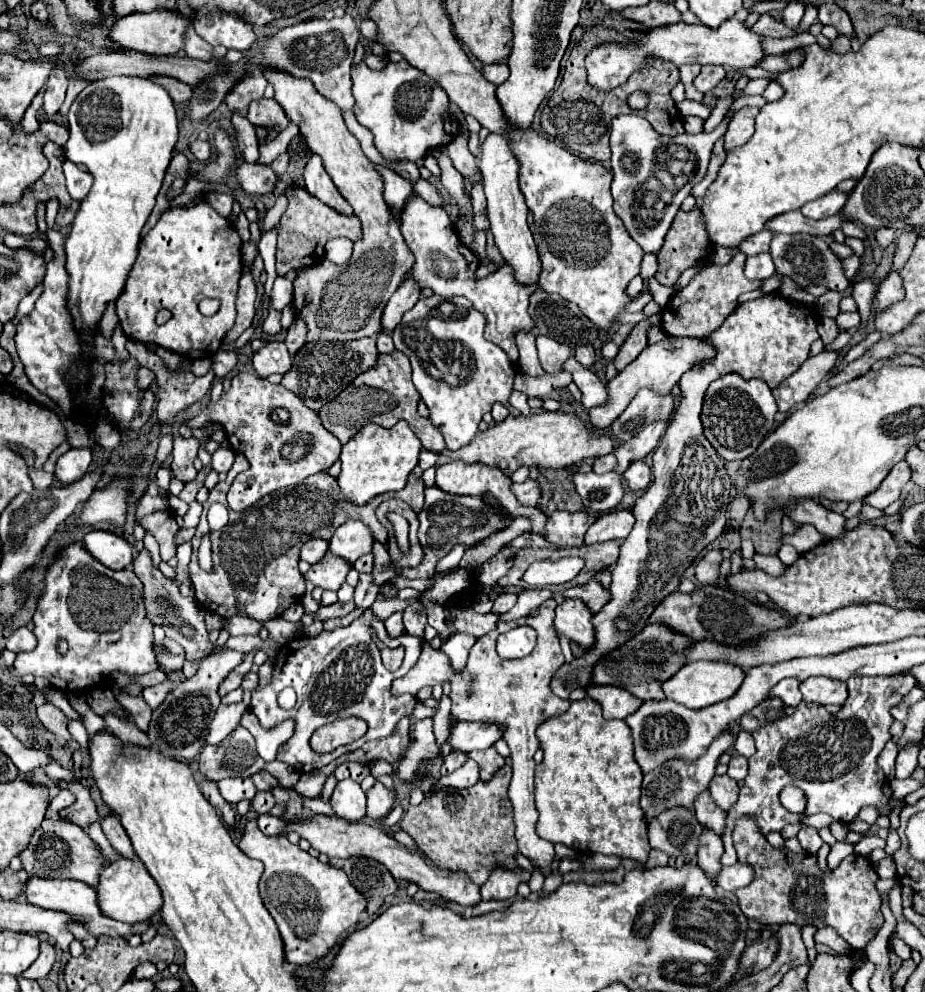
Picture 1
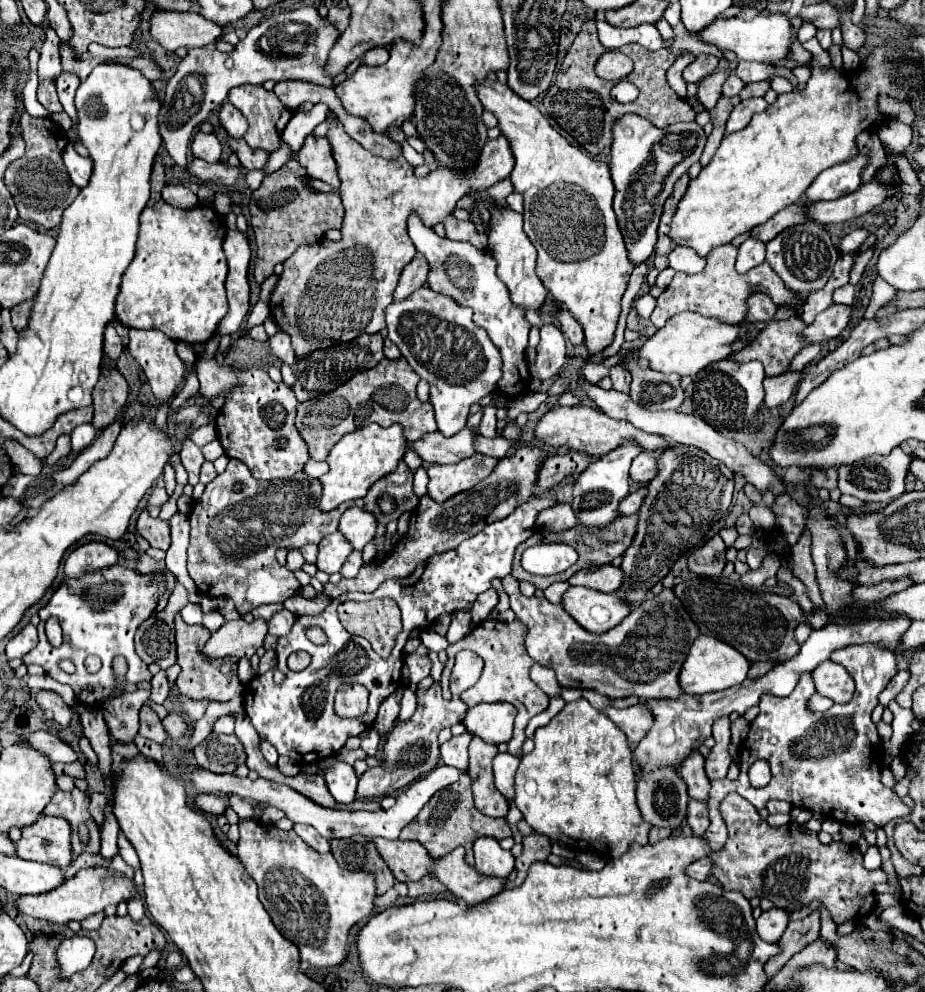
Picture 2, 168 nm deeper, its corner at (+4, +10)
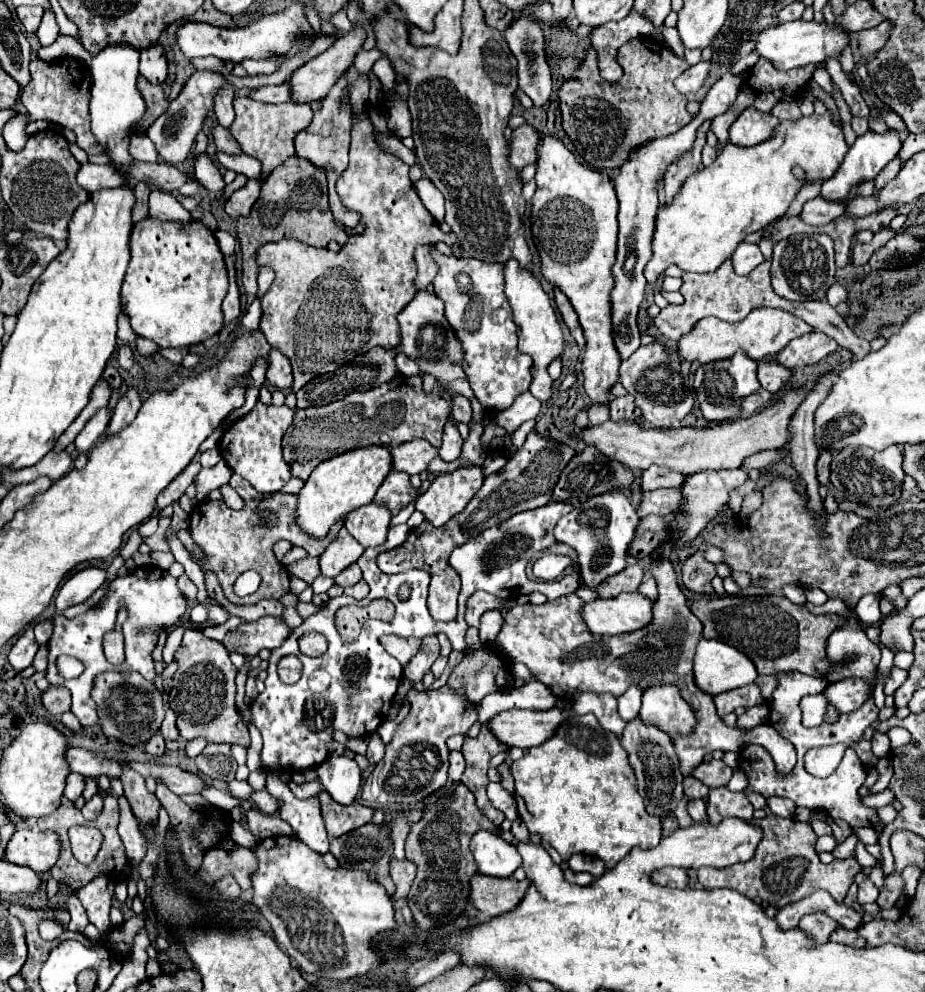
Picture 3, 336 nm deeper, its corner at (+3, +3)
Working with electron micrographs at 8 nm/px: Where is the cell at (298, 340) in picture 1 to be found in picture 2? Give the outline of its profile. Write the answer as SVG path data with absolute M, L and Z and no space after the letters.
M276 332L274 336L268 338L268 344L270 344L270 354L274 358L278 358L280 362L284 362L288 366L294 366L296 364L296 354L294 354L292 344L290 344L290 338L286 334Z

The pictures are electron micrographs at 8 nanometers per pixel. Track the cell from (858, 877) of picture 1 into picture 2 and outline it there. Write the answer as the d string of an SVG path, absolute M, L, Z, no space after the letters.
M728 794L722 800L720 812L726 820L728 826L728 840L724 844L724 848L710 852L708 858L712 860L712 874L718 878L718 882L726 888L726 890L738 890L742 892L748 900L758 896L758 898L768 898L772 900L776 906L784 906L784 910L800 910L804 904L808 904L810 900L818 898L822 900L834 922L842 924L844 920L858 920L866 914L872 914L872 910L876 908L876 898L872 898L872 884L876 882L888 882L888 876L882 868L878 870L870 870L868 876L870 880L866 882L864 874L864 864L862 864L862 854L858 852L858 848L854 844L844 844L844 842L832 842L830 846L824 846L818 840L816 832L804 832L802 826L798 822L790 822L786 826L770 826L766 824L760 816L758 810L744 798L740 798L738 794Z

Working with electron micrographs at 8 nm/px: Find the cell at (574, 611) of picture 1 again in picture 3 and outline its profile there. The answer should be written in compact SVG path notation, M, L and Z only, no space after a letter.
M621 593L611 599L593 599L583 603L581 617L591 633L595 635L621 635L629 631L637 631L651 621L651 605L653 601L643 597L641 593Z

